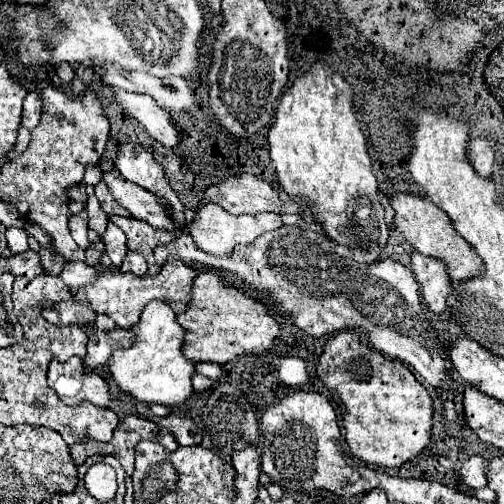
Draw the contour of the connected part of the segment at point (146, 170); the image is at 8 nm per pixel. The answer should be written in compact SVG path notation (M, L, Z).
M123 143L119 145L117 153L117 169L123 175L123 179L137 183L139 187L163 197L175 207L175 221L185 223L183 215L183 203L179 201L177 193L171 189L169 181L165 179L163 167L153 159L153 155L141 147L139 143Z

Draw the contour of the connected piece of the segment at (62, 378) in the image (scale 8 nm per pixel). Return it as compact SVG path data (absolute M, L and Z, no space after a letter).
M71 357L65 363L53 359L47 371L47 383L65 405L79 405L81 401L89 401L93 405L107 407L111 401L105 379L97 373L85 373L83 361L79 357Z

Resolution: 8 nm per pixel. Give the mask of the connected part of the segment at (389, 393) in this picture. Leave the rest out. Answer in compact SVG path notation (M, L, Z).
M341 331L329 339L317 375L341 399L345 439L359 459L379 467L401 467L429 445L433 401L427 389L401 361L377 353L361 333Z

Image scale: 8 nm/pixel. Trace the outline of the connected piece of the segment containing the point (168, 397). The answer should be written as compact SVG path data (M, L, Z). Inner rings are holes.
M151 301L141 313L141 321L137 325L137 343L133 345L133 349L115 351L107 367L119 389L133 401L141 401L147 405L159 403L169 409L177 409L185 405L187 399L191 399L191 377L195 375L195 363L187 361L181 351L183 343L185 331L177 323L177 315L171 311L171 307L167 307L167 303Z

